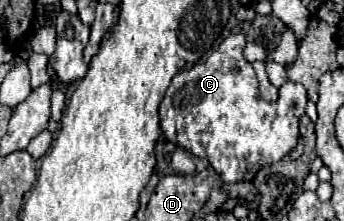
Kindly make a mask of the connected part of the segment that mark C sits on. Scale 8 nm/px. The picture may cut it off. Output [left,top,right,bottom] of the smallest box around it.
[159,32,307,182]

